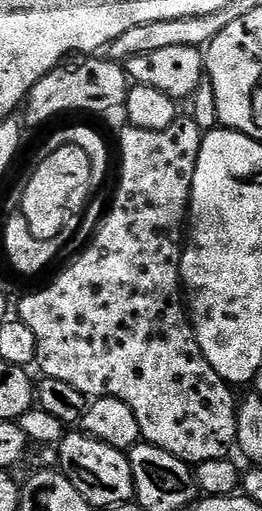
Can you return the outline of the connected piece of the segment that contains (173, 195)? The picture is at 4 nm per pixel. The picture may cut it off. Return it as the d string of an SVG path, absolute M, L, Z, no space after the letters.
M184 118L175 120L173 124L166 126L166 130L142 130L124 126L120 132L120 185L116 188L116 197L112 200L112 209L109 210L108 217L101 222L92 245L53 284L46 285L41 292L30 293L21 302L18 312L18 319L26 326L30 326L30 331L34 333L34 342L38 342L35 367L41 368L44 376L58 378L58 382L67 382L69 386L74 386L74 390L89 398L109 396L126 402L126 406L134 410L134 418L138 418L141 437L147 443L174 454L174 458L183 460L189 466L225 459L229 455L228 451L233 451L236 443L238 407L237 397L232 397L233 389L216 373L214 366L206 362L206 354L202 354L198 346L196 331L192 329L192 322L186 311L186 296L180 283L180 253L186 240L186 221L190 216L194 170L198 166L198 154L203 141L202 128L194 121Z

